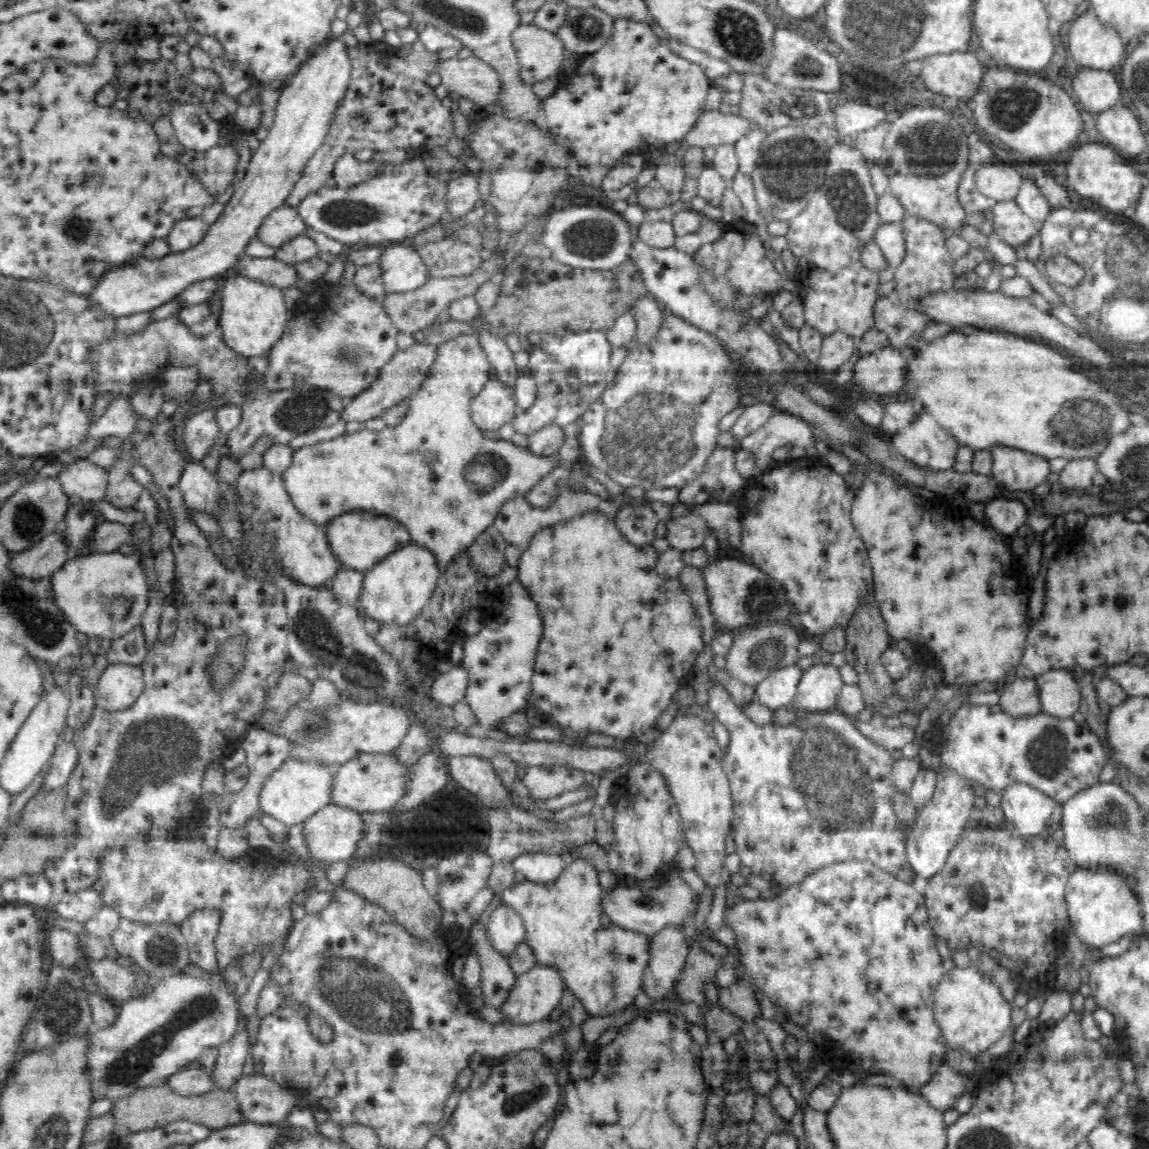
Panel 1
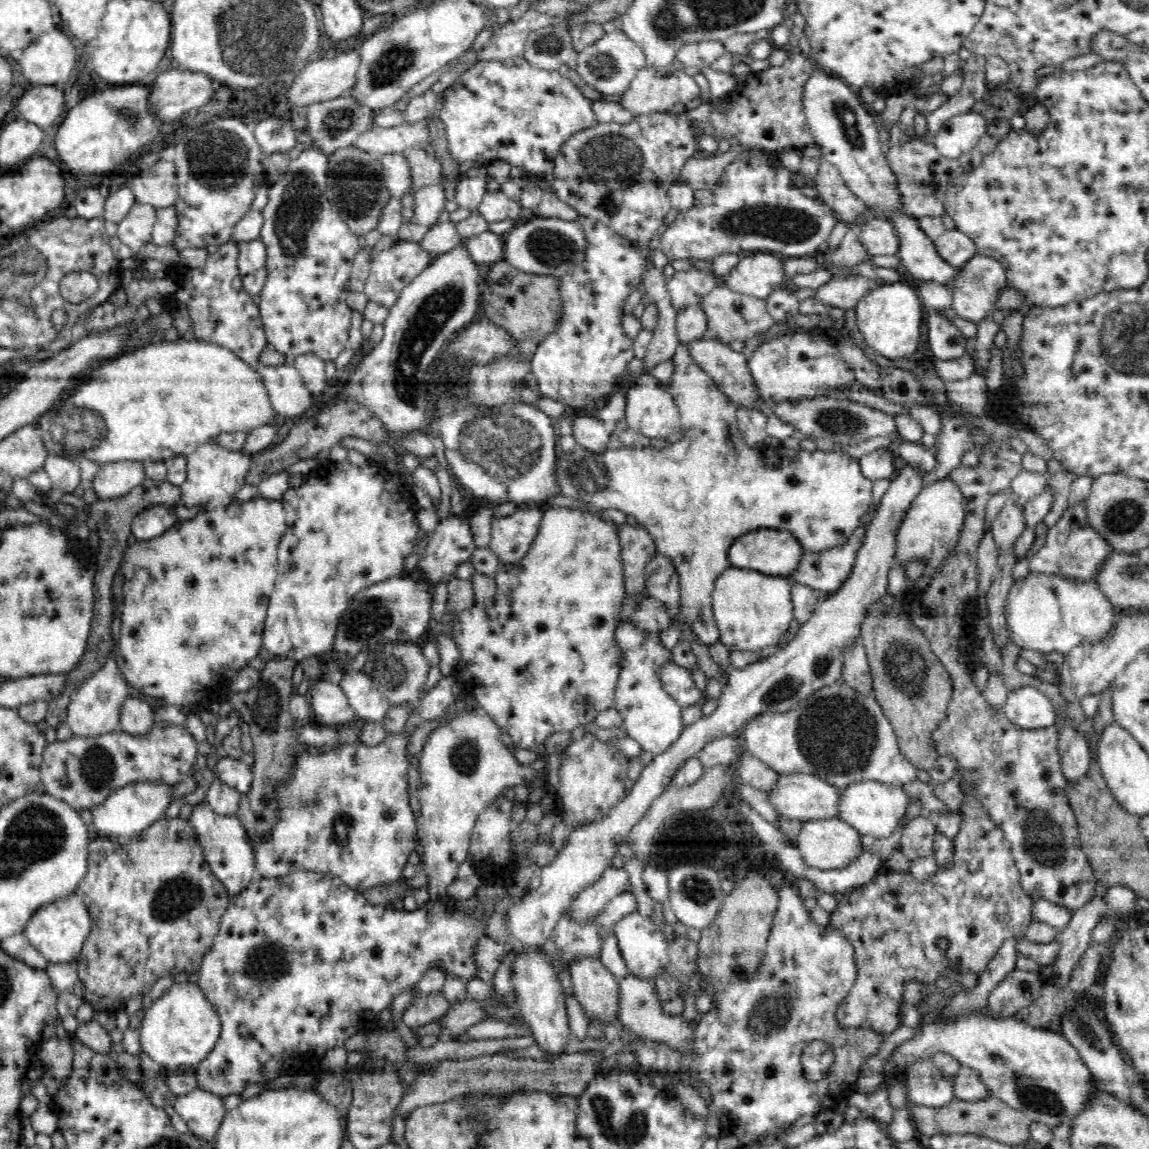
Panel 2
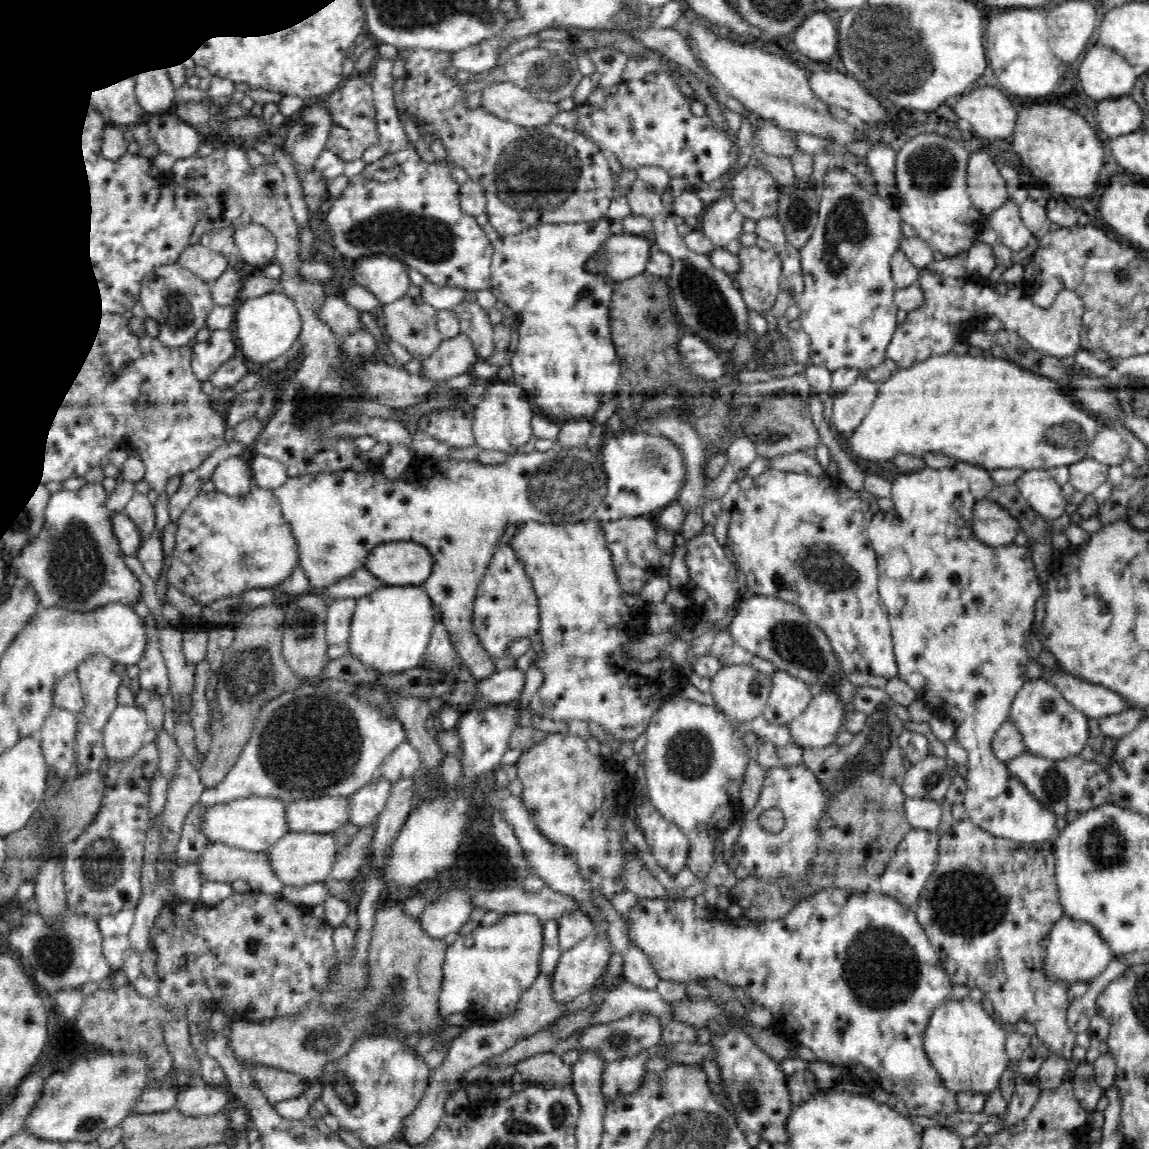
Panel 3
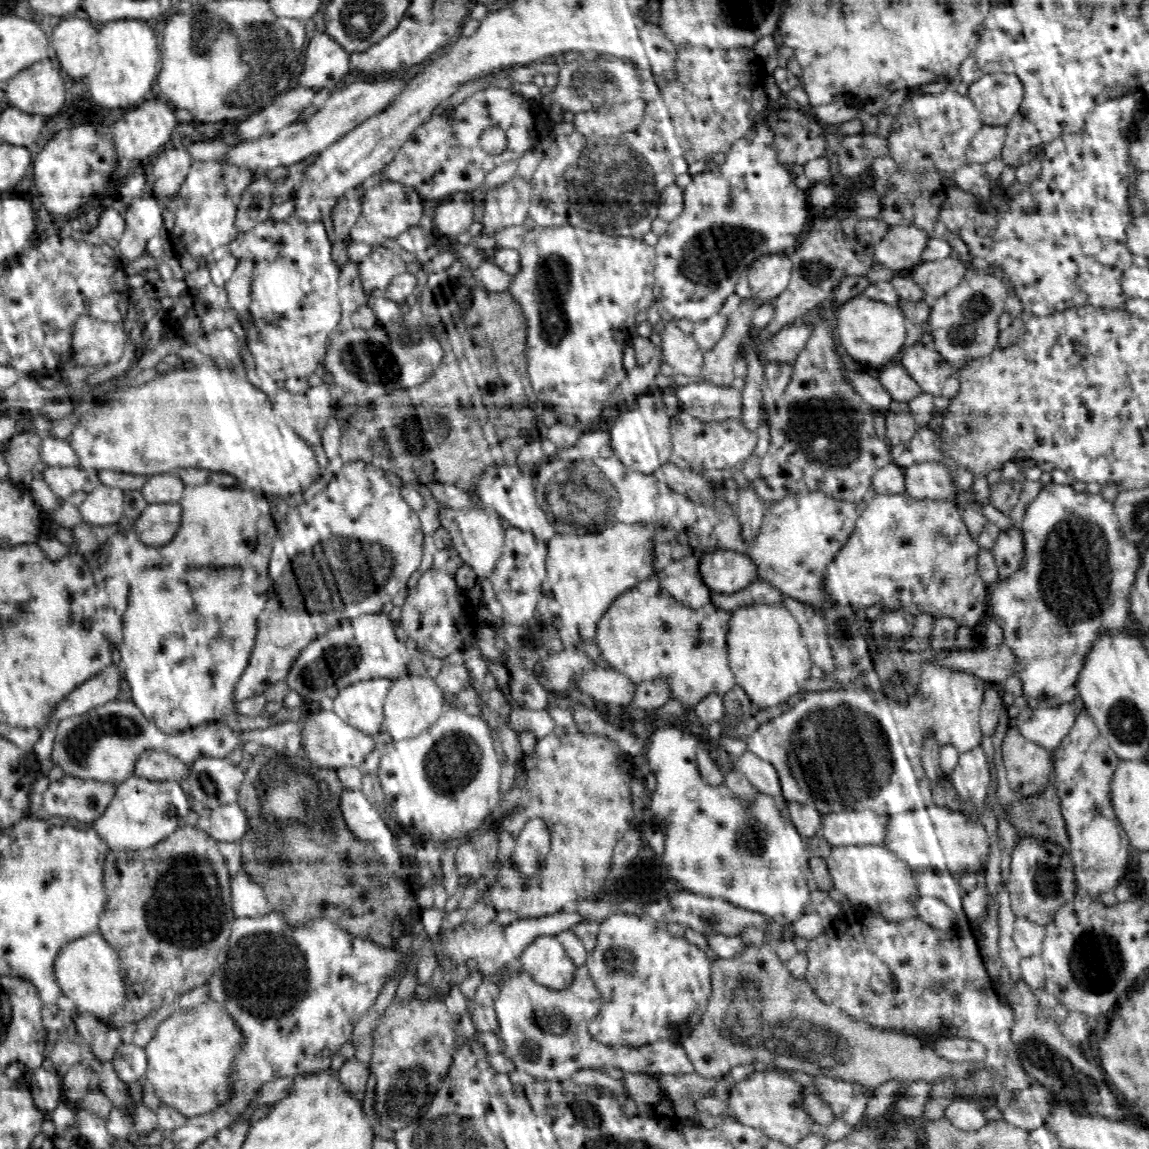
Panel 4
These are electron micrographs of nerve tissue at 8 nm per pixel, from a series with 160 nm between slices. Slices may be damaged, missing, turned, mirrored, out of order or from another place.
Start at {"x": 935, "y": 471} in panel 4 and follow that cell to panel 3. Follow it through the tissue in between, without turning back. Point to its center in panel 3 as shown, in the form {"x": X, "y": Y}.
{"x": 232, "y": 477}

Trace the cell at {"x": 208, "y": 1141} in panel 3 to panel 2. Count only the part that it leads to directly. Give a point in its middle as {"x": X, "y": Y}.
{"x": 989, "y": 1117}

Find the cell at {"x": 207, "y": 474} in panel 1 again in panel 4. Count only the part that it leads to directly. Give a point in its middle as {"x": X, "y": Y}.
{"x": 908, "y": 554}

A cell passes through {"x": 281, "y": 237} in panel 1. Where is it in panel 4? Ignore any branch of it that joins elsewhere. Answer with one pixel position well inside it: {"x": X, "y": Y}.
{"x": 901, "y": 248}

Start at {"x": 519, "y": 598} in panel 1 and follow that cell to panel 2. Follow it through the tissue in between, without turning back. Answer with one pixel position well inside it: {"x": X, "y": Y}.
{"x": 651, "y": 716}

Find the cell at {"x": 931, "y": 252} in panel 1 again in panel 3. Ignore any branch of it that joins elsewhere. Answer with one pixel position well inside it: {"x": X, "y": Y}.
{"x": 953, "y": 307}

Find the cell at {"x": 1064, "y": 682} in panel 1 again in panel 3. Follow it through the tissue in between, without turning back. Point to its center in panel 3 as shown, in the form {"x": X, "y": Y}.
{"x": 1052, "y": 730}

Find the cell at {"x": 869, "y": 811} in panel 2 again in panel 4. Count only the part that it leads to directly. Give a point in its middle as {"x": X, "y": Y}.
{"x": 937, "y": 838}

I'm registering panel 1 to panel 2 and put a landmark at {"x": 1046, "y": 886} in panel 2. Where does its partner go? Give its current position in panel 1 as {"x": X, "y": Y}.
{"x": 102, "y": 886}

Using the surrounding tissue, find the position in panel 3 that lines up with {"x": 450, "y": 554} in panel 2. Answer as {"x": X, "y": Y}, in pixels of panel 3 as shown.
{"x": 698, "y": 554}

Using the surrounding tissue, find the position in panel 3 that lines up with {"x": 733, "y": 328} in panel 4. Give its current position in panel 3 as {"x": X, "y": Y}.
{"x": 415, "y": 328}

